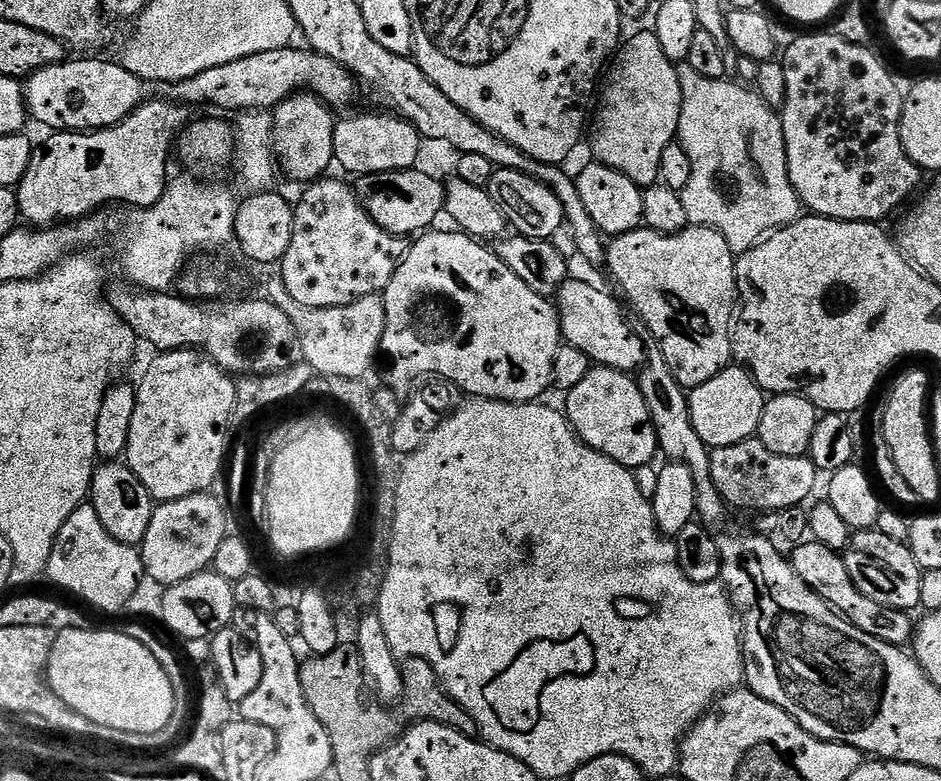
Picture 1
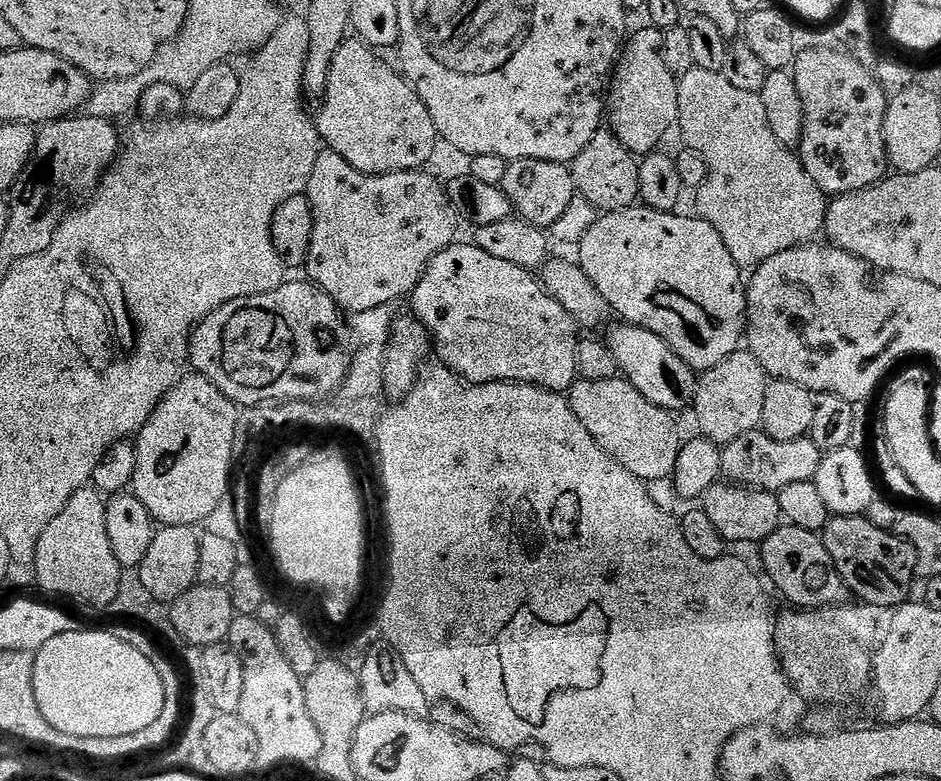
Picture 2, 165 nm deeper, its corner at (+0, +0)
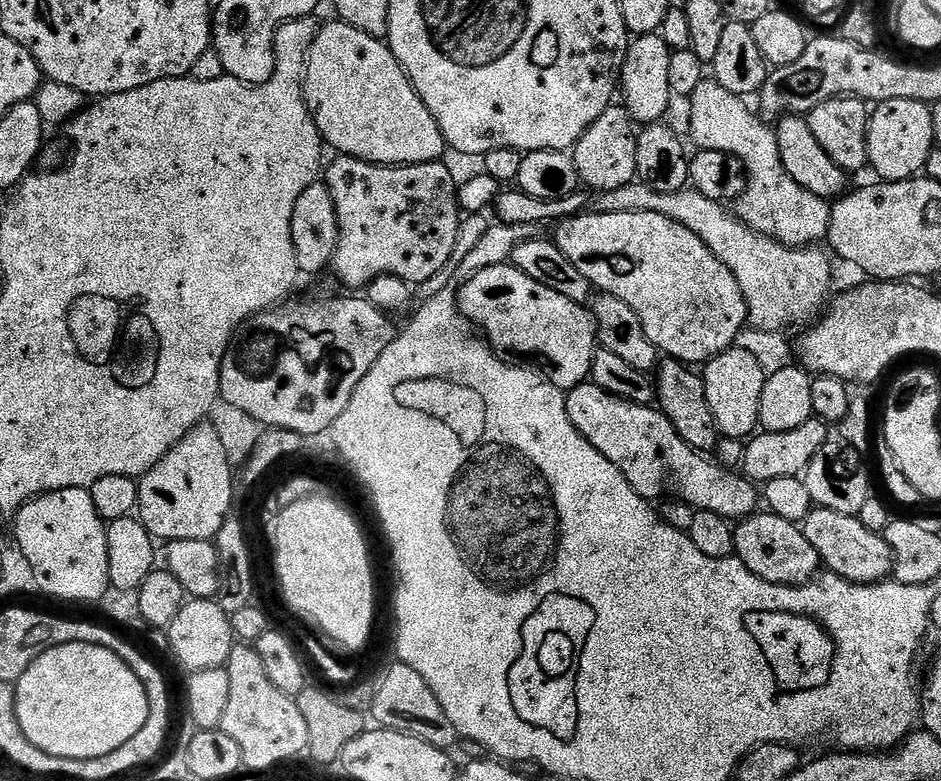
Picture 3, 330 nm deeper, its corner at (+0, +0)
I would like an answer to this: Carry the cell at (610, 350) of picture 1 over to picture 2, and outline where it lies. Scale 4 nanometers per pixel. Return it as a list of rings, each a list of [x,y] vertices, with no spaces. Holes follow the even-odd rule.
[[[623,322],[613,323],[607,332],[606,343],[613,352],[619,375],[632,384],[634,390],[638,390],[638,394],[646,398],[646,402],[654,402],[654,406],[665,408],[669,414],[677,414],[683,408],[693,407],[698,383],[697,373],[686,362],[682,362],[682,358],[678,358],[674,350],[670,350],[670,346],[666,346],[666,342],[658,338],[658,334],[650,334],[650,330],[639,328],[637,324]]]

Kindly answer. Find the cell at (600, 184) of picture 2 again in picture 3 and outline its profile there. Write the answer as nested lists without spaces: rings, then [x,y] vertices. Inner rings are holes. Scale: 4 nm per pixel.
[[[609,106],[606,111],[582,134],[571,153],[576,164],[576,172],[589,189],[596,188],[597,193],[626,188],[637,179],[636,174],[636,138],[638,132],[634,121],[623,106]]]

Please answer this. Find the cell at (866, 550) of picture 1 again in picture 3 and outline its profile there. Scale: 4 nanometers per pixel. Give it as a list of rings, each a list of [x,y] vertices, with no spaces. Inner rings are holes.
[[[816,506],[805,517],[802,527],[806,542],[810,542],[814,550],[818,550],[821,565],[836,576],[855,584],[878,584],[893,575],[890,546],[881,533],[866,530],[859,516],[838,514],[829,508]]]

